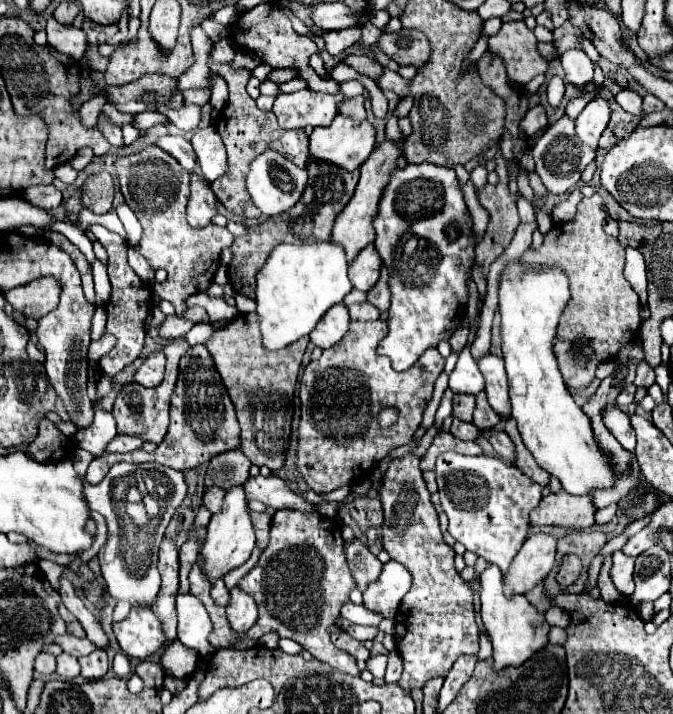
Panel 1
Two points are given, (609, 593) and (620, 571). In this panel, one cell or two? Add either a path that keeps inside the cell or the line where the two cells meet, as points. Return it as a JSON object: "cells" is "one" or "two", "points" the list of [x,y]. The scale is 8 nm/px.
{"cells":"two","points":[[612,555],[613,566],[611,566],[611,580],[613,580],[615,588],[617,588],[617,590],[621,592],[623,599]]}

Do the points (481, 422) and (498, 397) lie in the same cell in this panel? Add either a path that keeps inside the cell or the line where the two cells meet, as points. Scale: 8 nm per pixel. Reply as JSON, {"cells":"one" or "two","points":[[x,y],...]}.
{"cells":"two","points":[[483,391],[485,391],[487,400],[489,401],[491,408],[493,408],[493,410],[501,417],[502,424]]}

